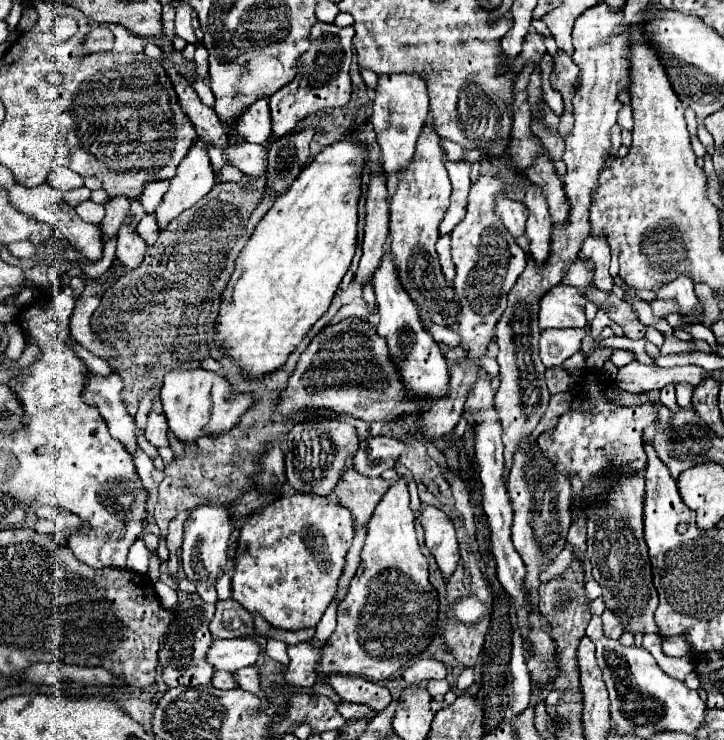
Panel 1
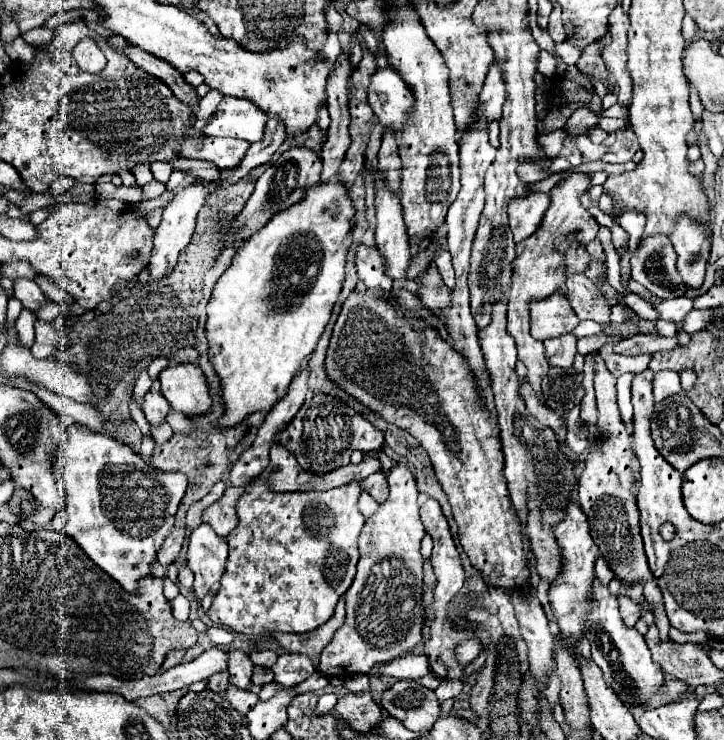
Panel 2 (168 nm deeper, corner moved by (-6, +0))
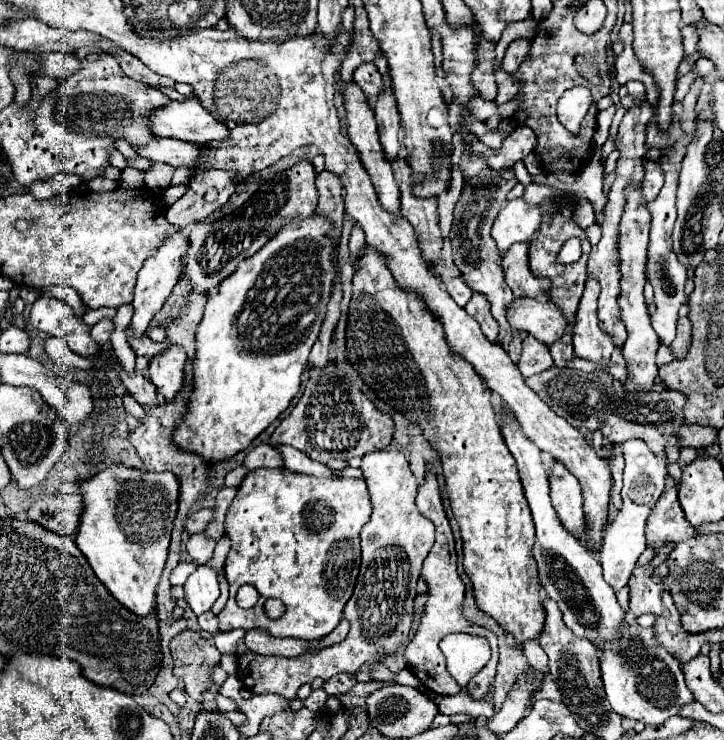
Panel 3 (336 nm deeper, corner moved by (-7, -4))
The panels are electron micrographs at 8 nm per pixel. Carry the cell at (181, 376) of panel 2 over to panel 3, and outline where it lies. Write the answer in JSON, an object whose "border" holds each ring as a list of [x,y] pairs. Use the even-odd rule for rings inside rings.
{"border":[[[171,345],[163,353],[149,359],[149,379],[155,383],[161,397],[171,401],[175,393],[183,387],[183,367],[185,367],[187,355],[185,349],[179,345]]]}

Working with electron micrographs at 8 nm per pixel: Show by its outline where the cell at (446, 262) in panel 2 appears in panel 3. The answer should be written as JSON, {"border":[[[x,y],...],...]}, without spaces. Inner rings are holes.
{"border":[[[461,277],[453,279],[447,283],[447,293],[453,297],[453,301],[459,305],[459,307],[465,307],[473,295],[473,291],[465,285],[465,281]]]}

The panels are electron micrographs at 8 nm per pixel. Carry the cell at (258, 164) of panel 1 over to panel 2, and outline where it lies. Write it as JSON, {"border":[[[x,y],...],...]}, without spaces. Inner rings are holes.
{"border":[[[188,137],[186,145],[182,147],[180,157],[206,159],[206,161],[218,165],[220,169],[236,169],[238,161],[242,161],[242,157],[246,155],[248,149],[250,149],[250,143],[242,141],[242,139],[214,139],[214,137],[208,137],[206,143],[202,147],[198,147],[196,141],[192,137]]]}

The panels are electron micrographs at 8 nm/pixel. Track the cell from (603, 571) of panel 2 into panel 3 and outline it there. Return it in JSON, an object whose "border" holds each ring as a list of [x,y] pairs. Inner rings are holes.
{"border":[[[629,439],[621,447],[623,447],[623,453],[625,453],[625,471],[623,471],[623,489],[621,489],[623,509],[613,519],[613,523],[607,527],[605,543],[603,543],[603,549],[599,553],[599,563],[603,567],[603,577],[613,587],[613,591],[619,591],[629,583],[631,571],[633,571],[639,555],[647,547],[647,539],[645,539],[647,517],[653,511],[657,499],[661,497],[661,493],[665,489],[665,479],[667,479],[665,461],[657,459],[653,455],[653,451],[647,449],[645,441]]]}

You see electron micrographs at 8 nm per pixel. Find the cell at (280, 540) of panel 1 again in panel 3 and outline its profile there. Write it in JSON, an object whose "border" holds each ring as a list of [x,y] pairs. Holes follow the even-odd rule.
{"border":[[[285,467],[281,469],[255,469],[255,471],[249,471],[247,477],[243,479],[241,487],[237,489],[237,495],[227,511],[227,519],[225,519],[225,535],[229,535],[231,539],[231,549],[229,549],[229,555],[227,555],[227,561],[225,561],[225,575],[227,575],[227,581],[229,581],[229,601],[225,605],[225,609],[217,615],[219,621],[221,621],[221,629],[223,631],[231,631],[231,629],[265,629],[267,633],[271,633],[273,637],[297,637],[297,639],[305,639],[305,641],[315,641],[315,639],[323,639],[325,635],[329,635],[341,621],[343,617],[343,607],[347,605],[353,589],[355,589],[355,583],[357,583],[357,575],[359,575],[359,563],[361,563],[361,547],[359,547],[359,531],[361,527],[369,521],[371,517],[371,497],[369,497],[369,491],[367,491],[367,485],[365,485],[365,479],[359,477],[359,479],[345,479],[345,477],[311,477],[311,475],[303,475],[303,473],[293,473]],[[247,583],[247,585],[253,585],[259,593],[259,601],[253,609],[241,609],[237,603],[235,603],[235,595],[237,595],[237,589]],[[273,597],[273,599],[281,599],[287,607],[285,615],[277,621],[271,621],[265,611],[263,611],[263,603]]]}

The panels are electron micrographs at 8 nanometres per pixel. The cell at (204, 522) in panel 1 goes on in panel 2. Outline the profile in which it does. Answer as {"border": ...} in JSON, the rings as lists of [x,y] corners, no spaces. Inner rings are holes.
{"border":[[[206,523],[196,527],[188,537],[188,567],[196,575],[194,593],[202,599],[214,583],[220,581],[228,557],[226,537],[214,533]]]}

